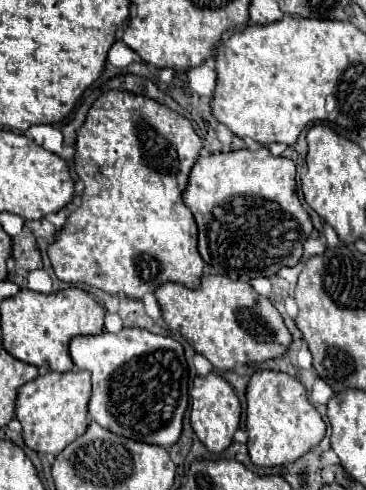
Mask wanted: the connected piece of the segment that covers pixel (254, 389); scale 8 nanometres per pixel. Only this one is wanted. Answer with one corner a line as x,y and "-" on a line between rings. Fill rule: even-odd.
258,371
252,375
246,391
246,431
248,431
248,453
256,467
278,467
298,461
314,445
318,445
326,433
326,425
314,405
308,401
304,385
276,371

